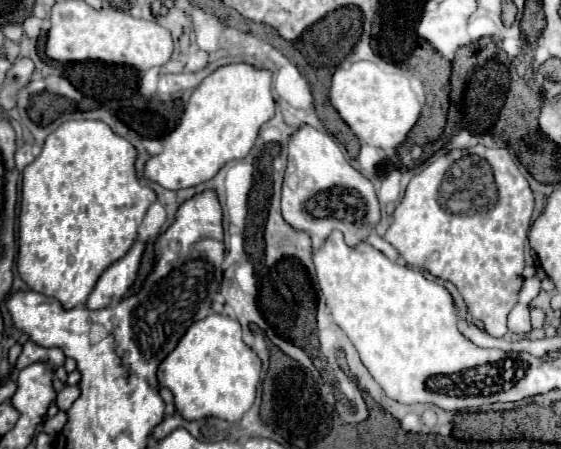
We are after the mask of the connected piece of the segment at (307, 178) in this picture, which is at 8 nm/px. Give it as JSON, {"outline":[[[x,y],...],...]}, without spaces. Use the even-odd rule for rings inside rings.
{"outline":[[[301,125],[289,139],[289,157],[287,157],[285,177],[283,177],[281,211],[289,225],[305,231],[317,243],[325,241],[333,229],[339,229],[345,235],[345,241],[349,245],[357,245],[359,241],[365,241],[367,235],[373,231],[373,227],[379,223],[379,201],[373,183],[349,165],[333,135],[319,131],[311,125]]]}

